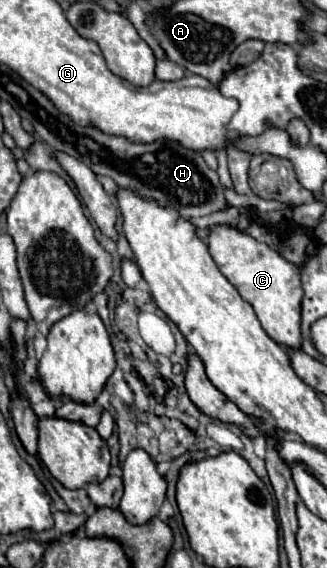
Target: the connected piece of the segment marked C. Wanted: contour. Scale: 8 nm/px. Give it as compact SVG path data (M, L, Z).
M226 225L210 227L208 249L220 273L238 289L240 297L254 307L254 313L266 335L290 351L300 349L300 305L304 295L300 269L286 261L280 253L270 249L266 243L260 243L250 235Z

